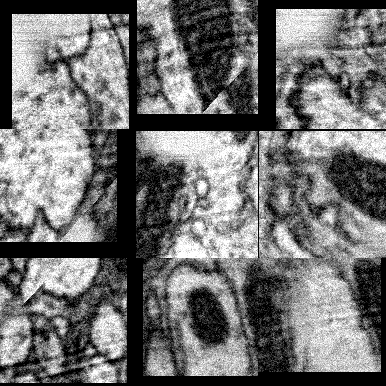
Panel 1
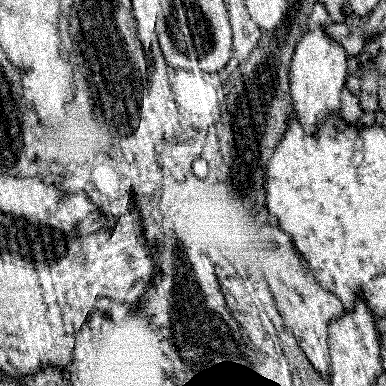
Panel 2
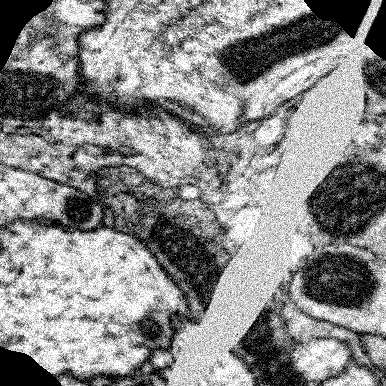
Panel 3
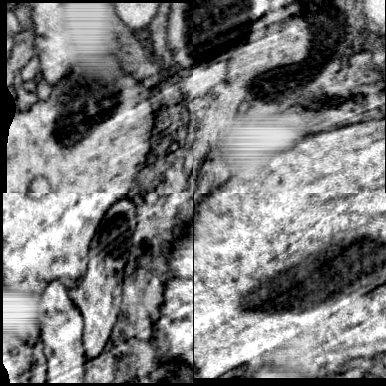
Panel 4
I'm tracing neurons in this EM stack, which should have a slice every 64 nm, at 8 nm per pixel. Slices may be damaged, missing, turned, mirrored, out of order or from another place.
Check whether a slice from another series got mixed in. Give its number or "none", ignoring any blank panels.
none

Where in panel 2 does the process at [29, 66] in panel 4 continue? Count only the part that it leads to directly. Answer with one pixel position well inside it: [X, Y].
[352, 40]

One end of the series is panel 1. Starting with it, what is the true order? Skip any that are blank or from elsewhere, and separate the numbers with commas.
1, 2, 3, 4

